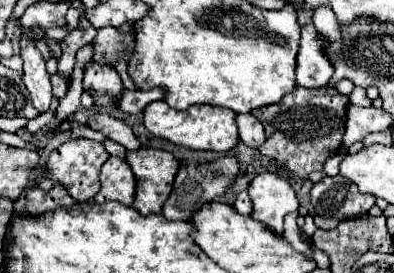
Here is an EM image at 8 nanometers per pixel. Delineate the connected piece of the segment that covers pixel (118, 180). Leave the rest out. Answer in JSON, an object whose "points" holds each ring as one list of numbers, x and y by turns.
{"points":[[110,156,106,160,106,164,102,166,102,190,94,196,96,204,104,204,108,200,116,200,122,202,126,206,130,206,134,202,134,194,136,194,136,178,130,170,130,166,116,158]]}

